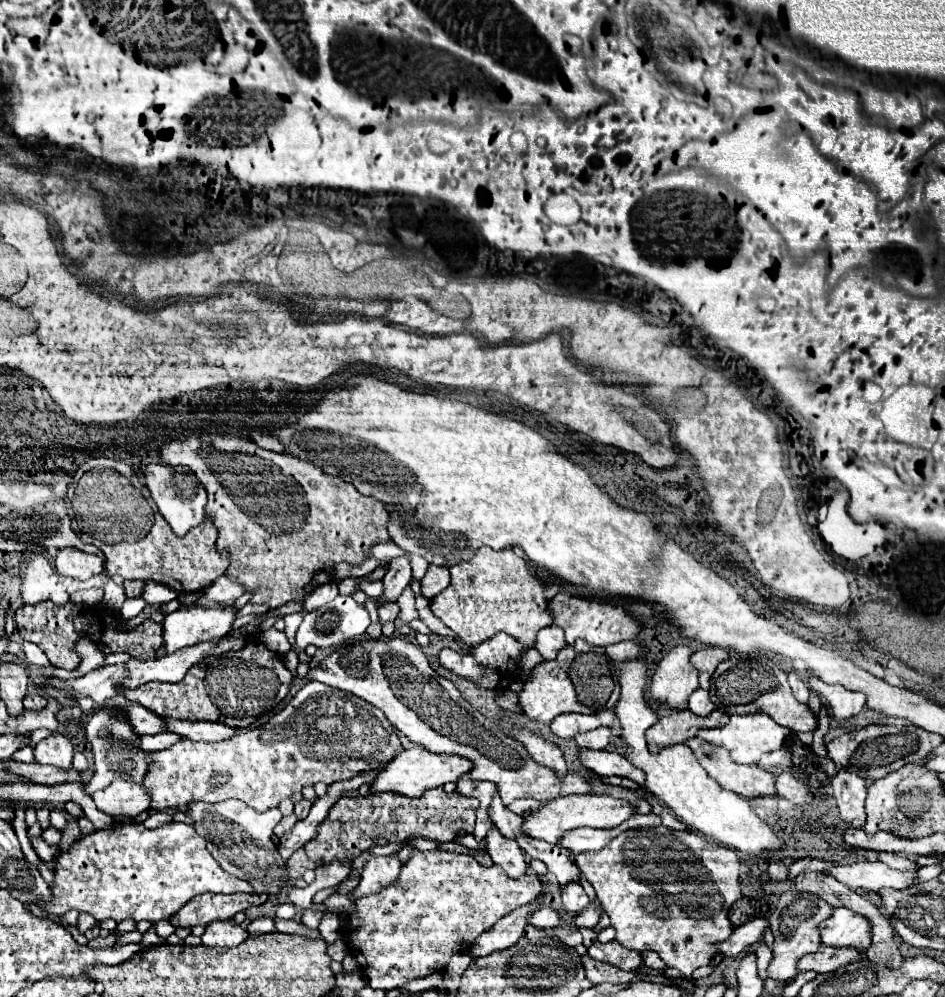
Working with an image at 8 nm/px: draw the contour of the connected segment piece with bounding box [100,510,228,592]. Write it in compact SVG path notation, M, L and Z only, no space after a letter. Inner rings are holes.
M156 510L156 522L152 524L152 534L146 534L138 542L120 542L118 546L100 546L106 556L110 576L120 576L124 580L154 580L170 586L176 592L196 592L210 586L228 568L228 556L218 554L214 548L216 528L210 520L204 520L198 528L186 536L174 536L170 524Z

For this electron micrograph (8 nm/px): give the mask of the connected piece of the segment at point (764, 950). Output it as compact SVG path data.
M760 942L760 944L756 946L756 956L758 956L758 976L760 976L762 980L766 980L766 978L768 978L768 976L766 976L766 966L768 966L768 962L770 962L770 958L772 958L770 946L768 946L766 942Z

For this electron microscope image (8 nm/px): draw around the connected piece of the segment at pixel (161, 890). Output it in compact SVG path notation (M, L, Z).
M170 822L156 830L144 828L144 824L114 824L104 830L96 830L88 836L82 836L72 844L72 848L56 858L56 872L54 872L54 888L52 888L52 902L40 902L40 906L48 914L66 914L68 910L88 912L98 922L106 918L114 918L116 922L124 918L132 918L134 922L150 920L160 922L170 918L174 912L180 910L190 898L202 892L214 894L228 894L228 892L248 892L252 894L252 886L240 878L234 878L212 858L206 848L206 840L194 832L192 826L182 822Z

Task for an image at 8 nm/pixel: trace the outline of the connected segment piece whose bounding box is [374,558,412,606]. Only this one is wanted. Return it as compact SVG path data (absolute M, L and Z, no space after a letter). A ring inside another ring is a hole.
M394 558L384 576L384 594L374 600L376 606L380 602L394 602L402 594L402 590L410 584L410 580L412 580L412 568L408 558Z

